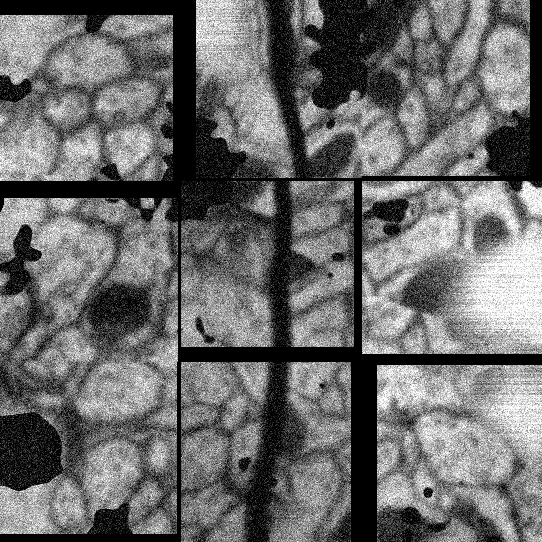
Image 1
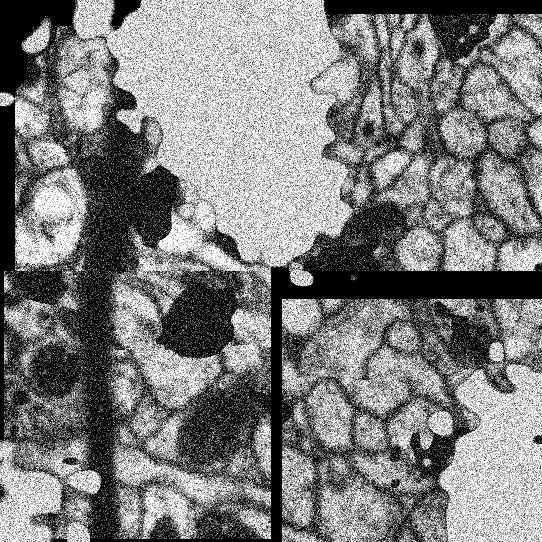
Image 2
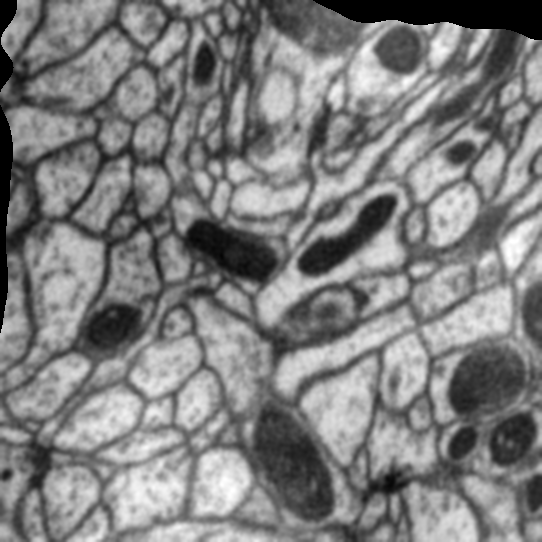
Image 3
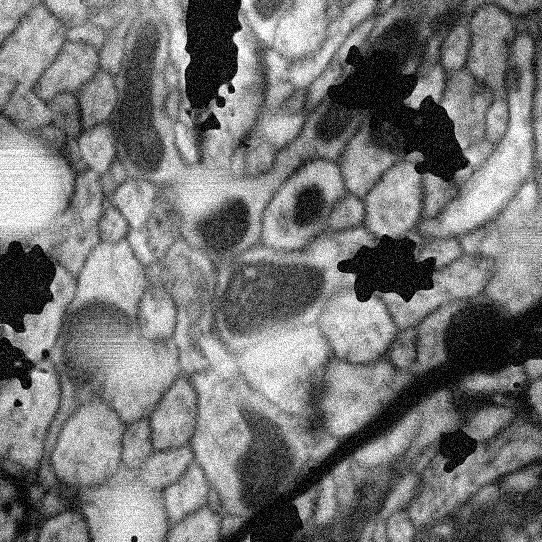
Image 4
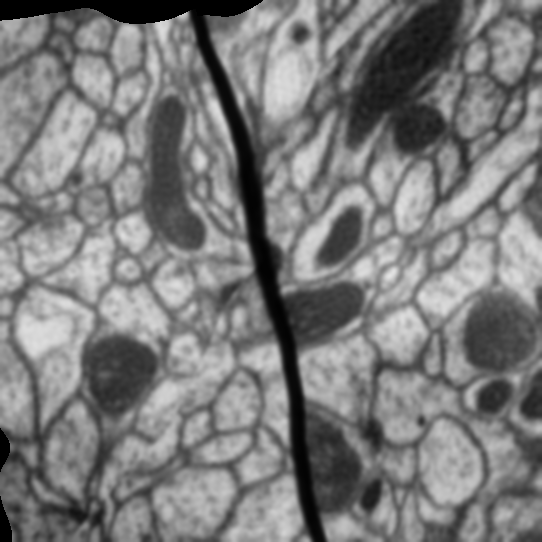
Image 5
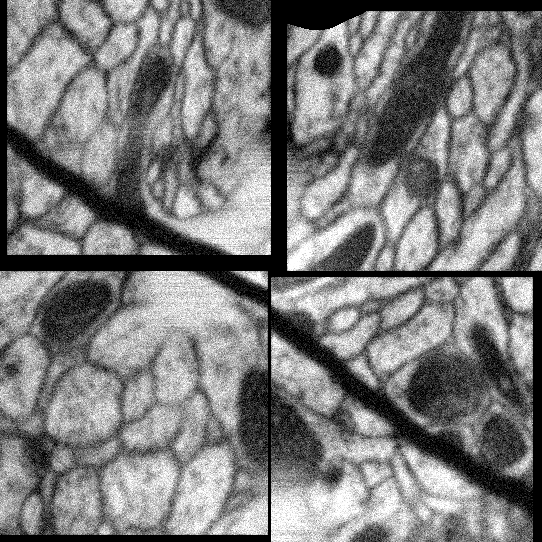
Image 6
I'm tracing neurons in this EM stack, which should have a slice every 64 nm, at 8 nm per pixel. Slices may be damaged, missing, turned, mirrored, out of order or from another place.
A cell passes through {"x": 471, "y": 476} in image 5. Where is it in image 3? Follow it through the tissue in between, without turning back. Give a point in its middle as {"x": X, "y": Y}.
{"x": 441, "y": 524}

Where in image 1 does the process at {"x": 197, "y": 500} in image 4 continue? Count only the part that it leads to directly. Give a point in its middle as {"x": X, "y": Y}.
{"x": 234, "y": 416}

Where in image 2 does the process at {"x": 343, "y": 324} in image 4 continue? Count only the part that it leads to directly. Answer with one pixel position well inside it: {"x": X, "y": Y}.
{"x": 126, "y": 316}

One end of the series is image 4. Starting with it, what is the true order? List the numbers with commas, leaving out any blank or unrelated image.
4, 5, 6, 1, 3, 2

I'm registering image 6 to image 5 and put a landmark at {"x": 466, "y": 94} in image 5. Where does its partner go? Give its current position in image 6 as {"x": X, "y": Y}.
{"x": 453, "y": 140}

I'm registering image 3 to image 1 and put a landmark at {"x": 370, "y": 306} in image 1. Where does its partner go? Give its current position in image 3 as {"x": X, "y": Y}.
{"x": 384, "y": 366}

